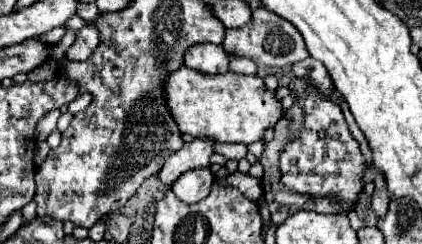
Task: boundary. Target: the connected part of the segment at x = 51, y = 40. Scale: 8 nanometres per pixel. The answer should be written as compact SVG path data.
M61 26L53 29L51 32L35 36L35 38L39 39L41 42L45 44L52 45L60 41L61 38L66 34L66 31L66 27Z

